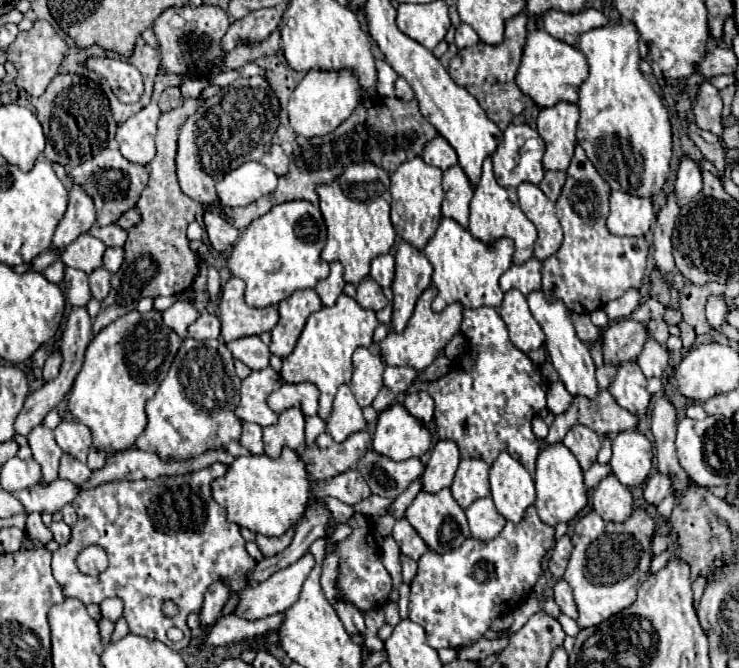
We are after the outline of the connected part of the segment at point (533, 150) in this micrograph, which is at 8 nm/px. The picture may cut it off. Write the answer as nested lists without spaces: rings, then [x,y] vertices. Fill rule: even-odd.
[[[508,125],[504,141],[492,155],[496,181],[502,187],[518,187],[520,183],[540,183],[544,177],[542,169],[544,141],[538,131],[528,125]]]

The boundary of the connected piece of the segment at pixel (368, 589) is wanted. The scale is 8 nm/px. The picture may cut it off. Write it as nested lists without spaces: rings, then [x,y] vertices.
[[[354,515],[350,521],[352,525],[352,537],[338,543],[338,545],[328,545],[326,549],[336,549],[336,553],[340,555],[340,575],[338,575],[338,591],[340,595],[350,601],[352,605],[356,605],[362,613],[368,609],[376,609],[382,607],[386,603],[386,595],[390,593],[392,587],[392,579],[390,573],[384,569],[382,561],[380,561],[380,551],[378,549],[370,549],[366,545],[366,535],[372,531],[372,523],[364,517],[364,515]]]

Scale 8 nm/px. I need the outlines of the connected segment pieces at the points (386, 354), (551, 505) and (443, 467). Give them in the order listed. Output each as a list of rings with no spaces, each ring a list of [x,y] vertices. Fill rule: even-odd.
[[[428,287],[420,299],[416,301],[416,309],[406,325],[406,329],[402,333],[396,333],[396,331],[390,331],[380,343],[380,355],[382,355],[382,361],[386,365],[406,365],[406,367],[412,367],[416,369],[418,373],[424,371],[434,359],[436,355],[444,349],[444,345],[460,331],[460,313],[462,313],[462,305],[448,305],[444,311],[440,313],[434,313],[430,309],[430,303],[432,299],[436,297],[436,289],[434,287]]]
[[[562,443],[550,445],[540,451],[538,461],[536,461],[536,473],[534,473],[534,483],[536,483],[536,511],[540,519],[554,527],[558,523],[570,523],[586,505],[586,487],[584,487],[584,475],[582,469],[576,461],[576,457],[566,449]]]
[[[438,441],[422,477],[422,491],[434,495],[450,487],[458,463],[460,463],[460,455],[456,445],[452,445],[452,441]]]

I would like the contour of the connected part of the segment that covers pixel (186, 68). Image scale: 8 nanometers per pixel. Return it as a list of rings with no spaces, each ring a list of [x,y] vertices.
[[[200,5],[196,9],[192,7],[170,7],[166,9],[154,23],[152,31],[158,39],[158,53],[160,53],[160,69],[170,75],[180,75],[184,79],[192,79],[192,77],[198,77],[200,75],[200,69],[204,67],[222,67],[224,59],[226,59],[226,53],[222,51],[222,37],[226,35],[230,27],[230,19],[228,15],[220,9],[220,7],[210,7],[210,5]]]

